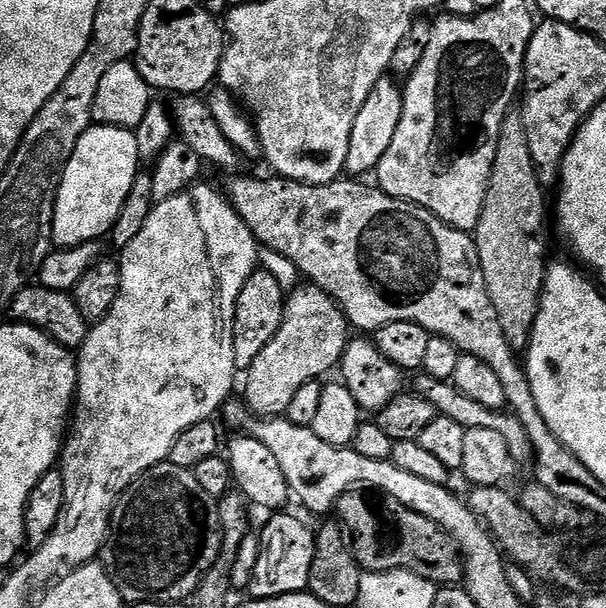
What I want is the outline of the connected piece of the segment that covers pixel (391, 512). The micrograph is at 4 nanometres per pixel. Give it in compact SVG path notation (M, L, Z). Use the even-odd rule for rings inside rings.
M353 490L339 500L338 512L339 508L339 523L352 537L352 551L361 568L384 572L387 568L415 569L419 566L421 569L437 568L444 576L456 576L459 572L461 575L462 549L456 539L430 518L398 502L389 492L376 495L368 490Z

